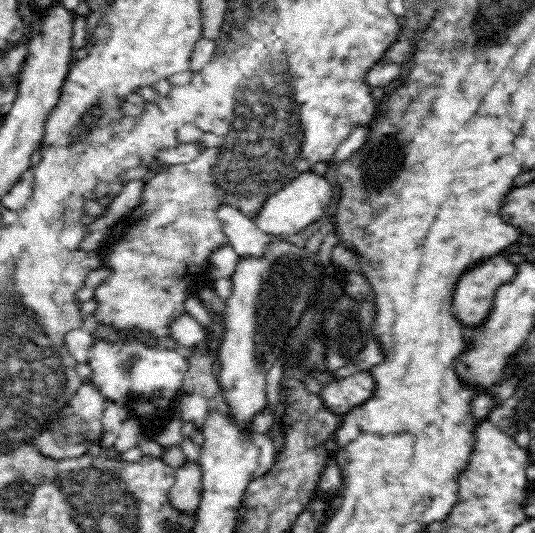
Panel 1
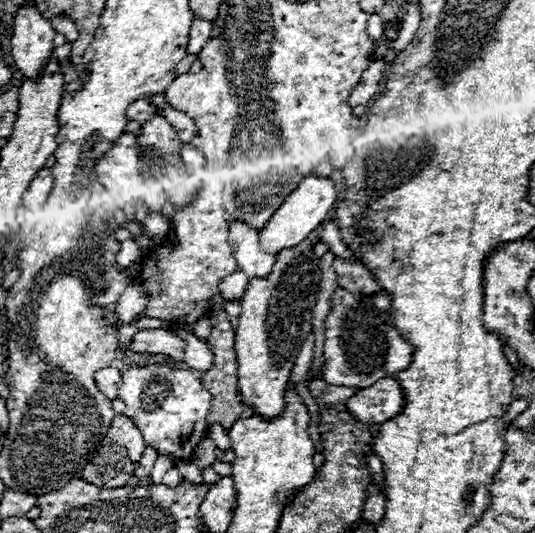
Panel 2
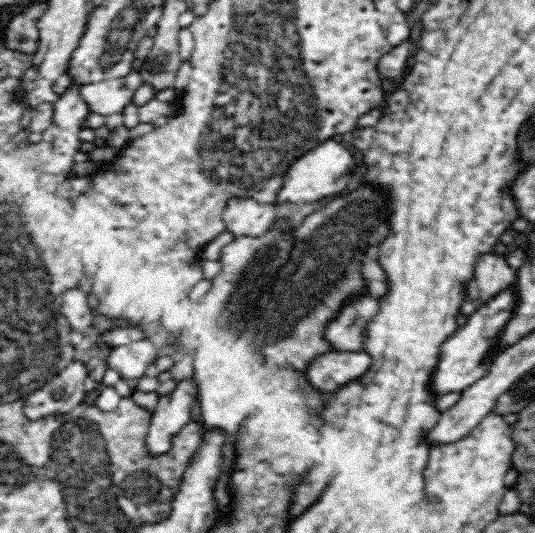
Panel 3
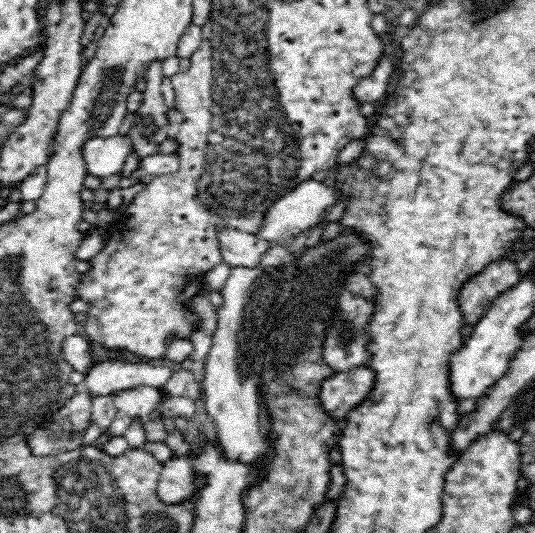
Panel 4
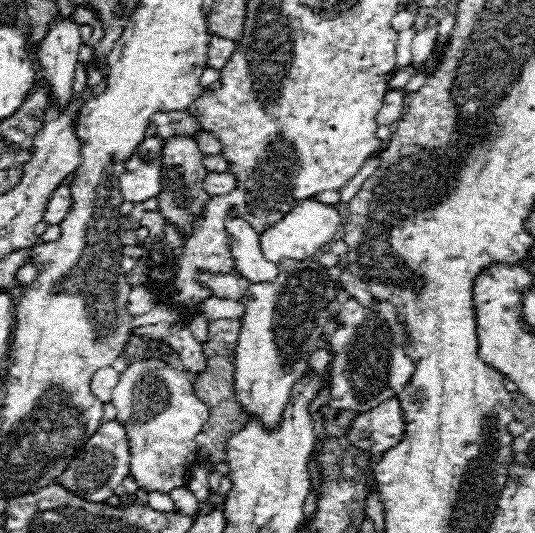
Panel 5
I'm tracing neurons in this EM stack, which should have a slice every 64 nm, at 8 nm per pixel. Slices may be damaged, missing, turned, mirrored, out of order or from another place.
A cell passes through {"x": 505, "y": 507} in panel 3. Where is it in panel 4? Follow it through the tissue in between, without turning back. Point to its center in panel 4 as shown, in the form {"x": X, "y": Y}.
{"x": 523, "y": 512}

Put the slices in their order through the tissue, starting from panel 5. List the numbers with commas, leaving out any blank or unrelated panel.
5, 2, 1, 4, 3

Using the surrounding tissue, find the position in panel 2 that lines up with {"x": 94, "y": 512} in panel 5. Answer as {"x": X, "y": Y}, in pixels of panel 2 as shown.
{"x": 116, "y": 502}

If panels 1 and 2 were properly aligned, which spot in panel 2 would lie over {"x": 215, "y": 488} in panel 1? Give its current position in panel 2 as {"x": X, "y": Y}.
{"x": 250, "y": 491}

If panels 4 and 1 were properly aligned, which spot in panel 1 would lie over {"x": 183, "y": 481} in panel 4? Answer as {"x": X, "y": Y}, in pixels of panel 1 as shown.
{"x": 196, "y": 478}

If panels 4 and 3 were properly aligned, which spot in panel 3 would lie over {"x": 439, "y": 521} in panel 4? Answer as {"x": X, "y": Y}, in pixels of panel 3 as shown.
{"x": 426, "y": 496}

